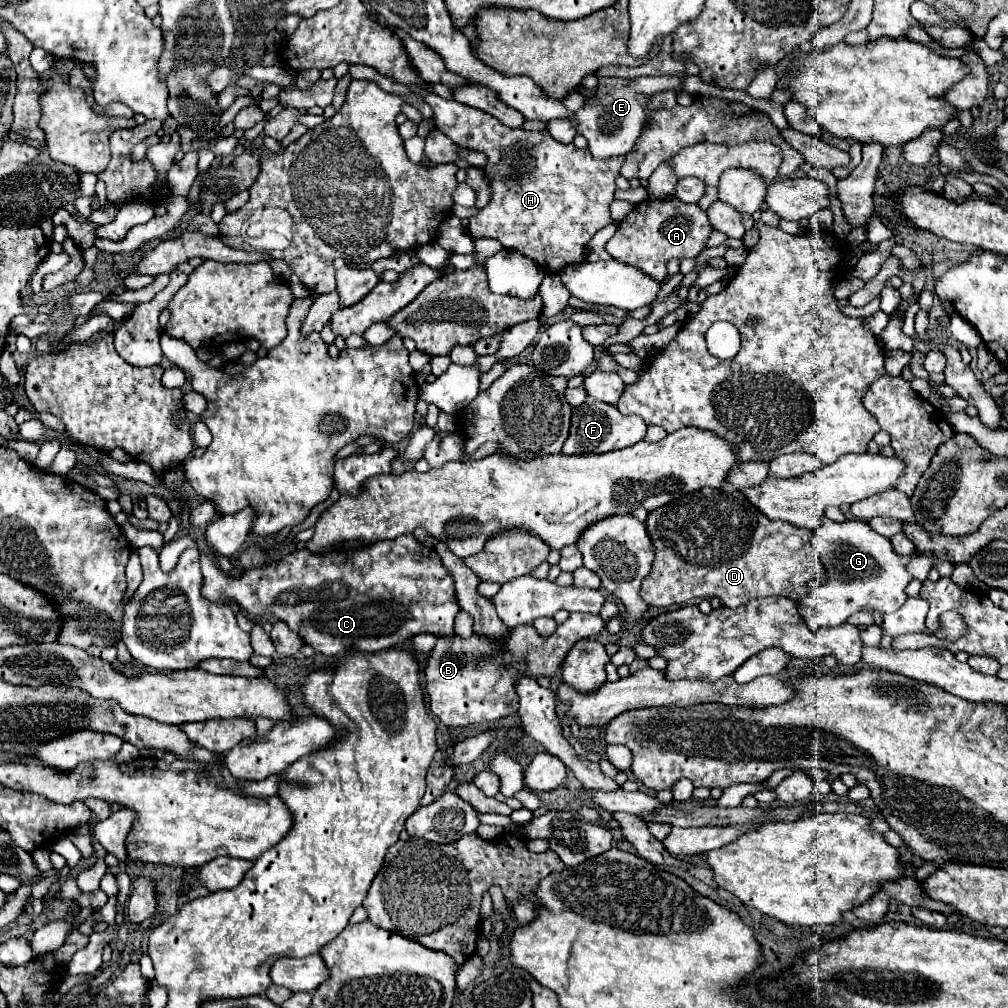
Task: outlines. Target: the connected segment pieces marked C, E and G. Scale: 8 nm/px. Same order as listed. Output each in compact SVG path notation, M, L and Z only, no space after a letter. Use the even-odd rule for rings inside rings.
M400 536L396 540L378 540L366 548L360 548L360 550L352 550L352 552L330 552L330 554L312 554L308 552L306 548L300 548L300 550L294 550L292 554L268 564L266 568L256 568L256 570L250 570L242 576L234 576L232 572L224 572L220 570L214 560L206 554L200 554L200 568L202 568L202 576L204 576L204 586L202 586L202 596L206 600L212 600L212 602L220 602L220 604L236 604L238 608L242 608L242 612L246 612L250 618L278 618L282 622L288 624L288 628L296 634L300 634L300 638L312 646L316 652L320 654L326 654L326 656L336 656L340 652L344 652L346 648L358 648L358 650L366 650L366 652L378 652L378 650L384 650L384 648L390 648L394 644L404 644L408 642L410 638L418 636L420 632L432 632L432 634L440 634L440 636L448 636L452 638L456 632L454 632L454 620L460 612L458 604L456 604L456 596L454 596L454 588L452 588L452 576L448 574L448 570L442 566L440 558L436 556L436 550L434 548L428 548L420 542L414 540L414 536Z
M648 76L648 78L600 78L600 84L592 96L586 96L586 104L576 112L576 132L588 140L588 150L594 158L610 158L610 156L624 156L632 150L634 142L638 140L644 122L648 100L658 90L680 90L678 76Z
M822 518L820 526L812 534L812 550L814 556L822 560L826 570L826 580L812 580L806 584L808 594L800 598L798 610L808 622L810 630L828 628L828 626L842 626L846 618L858 610L870 608L880 614L894 612L906 602L906 586L910 584L912 576L906 570L908 562L916 556L926 556L932 560L932 568L940 572L940 576L952 574L952 564L948 560L940 560L932 552L914 550L908 556L900 556L894 552L890 540L878 532L874 532L868 522L862 520L846 520L842 524L832 522L830 518Z

